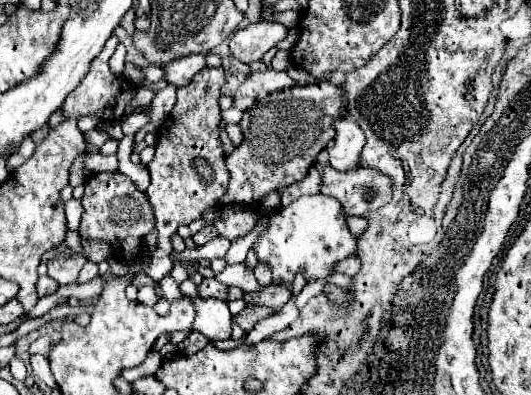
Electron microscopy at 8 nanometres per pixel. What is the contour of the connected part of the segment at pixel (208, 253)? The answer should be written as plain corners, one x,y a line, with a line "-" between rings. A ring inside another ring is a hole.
217,236
215,240
197,248
197,254
199,254
199,258
213,260
213,258
223,258
227,254
227,250
229,250
229,240
223,238
223,236

